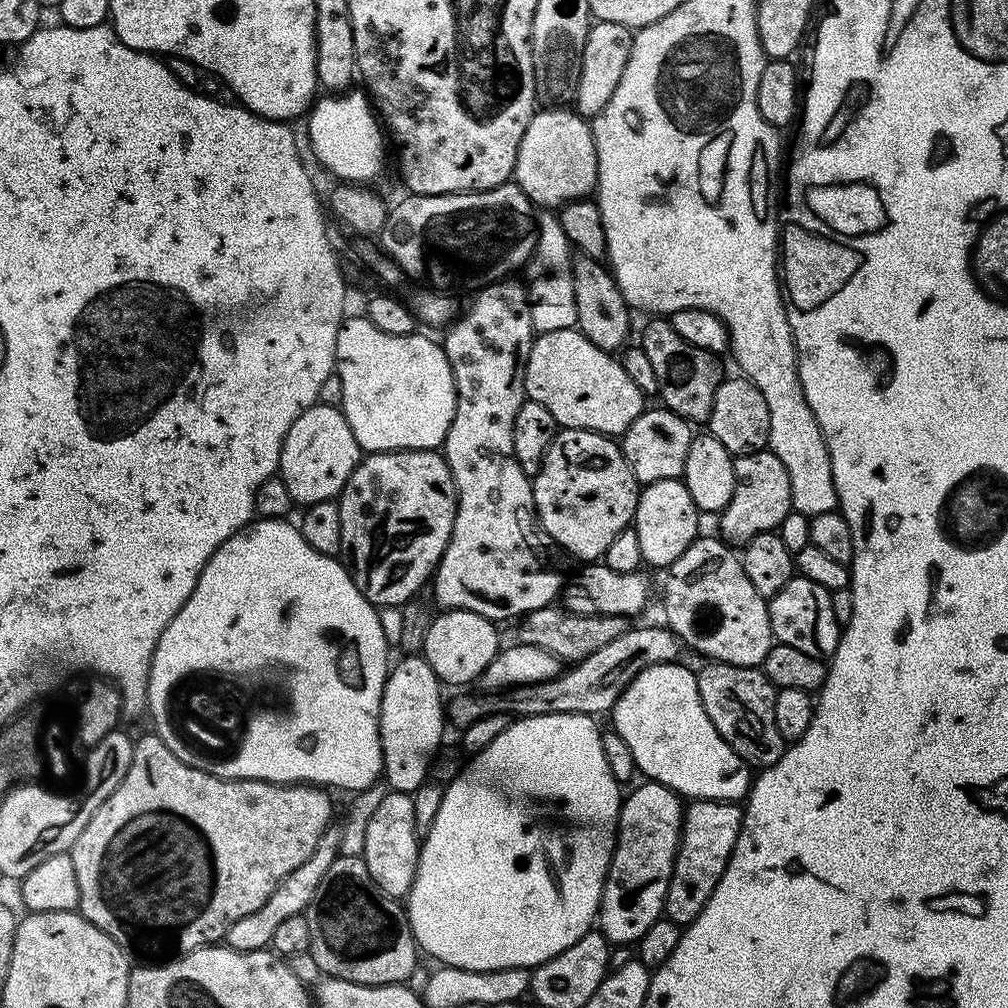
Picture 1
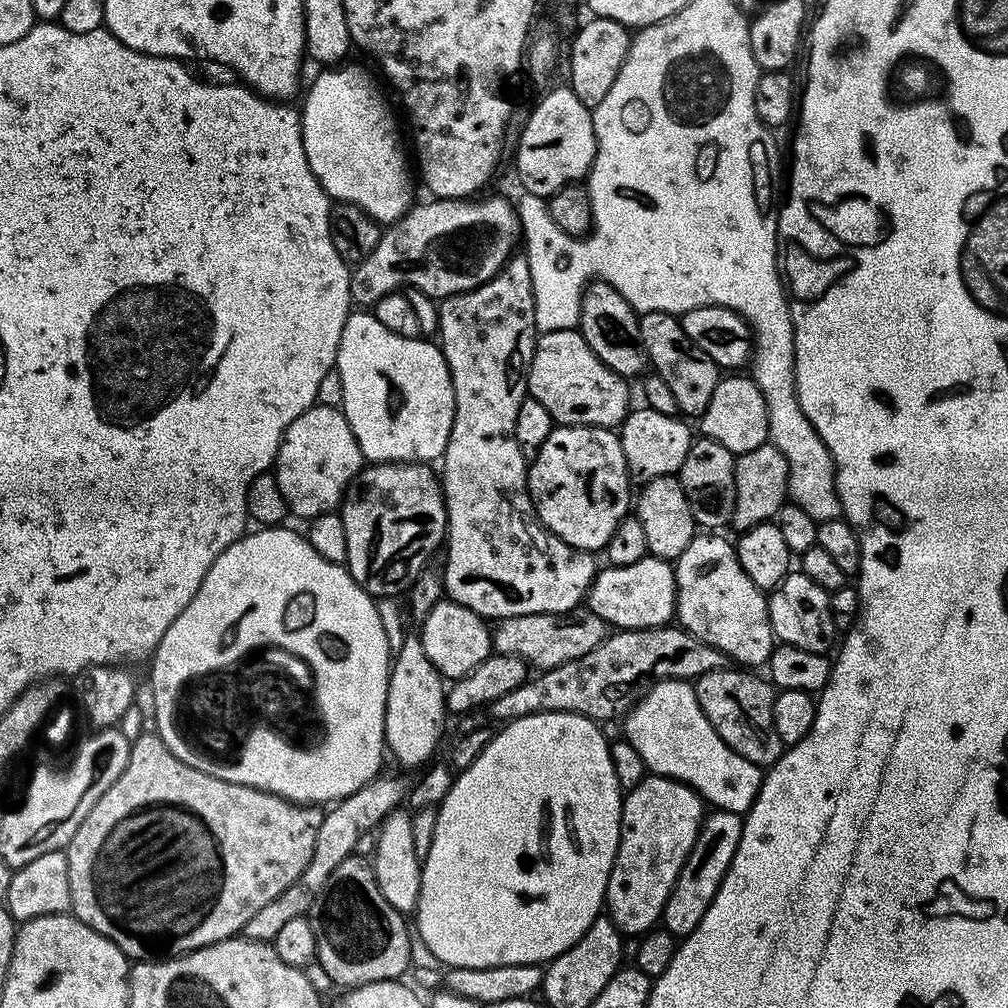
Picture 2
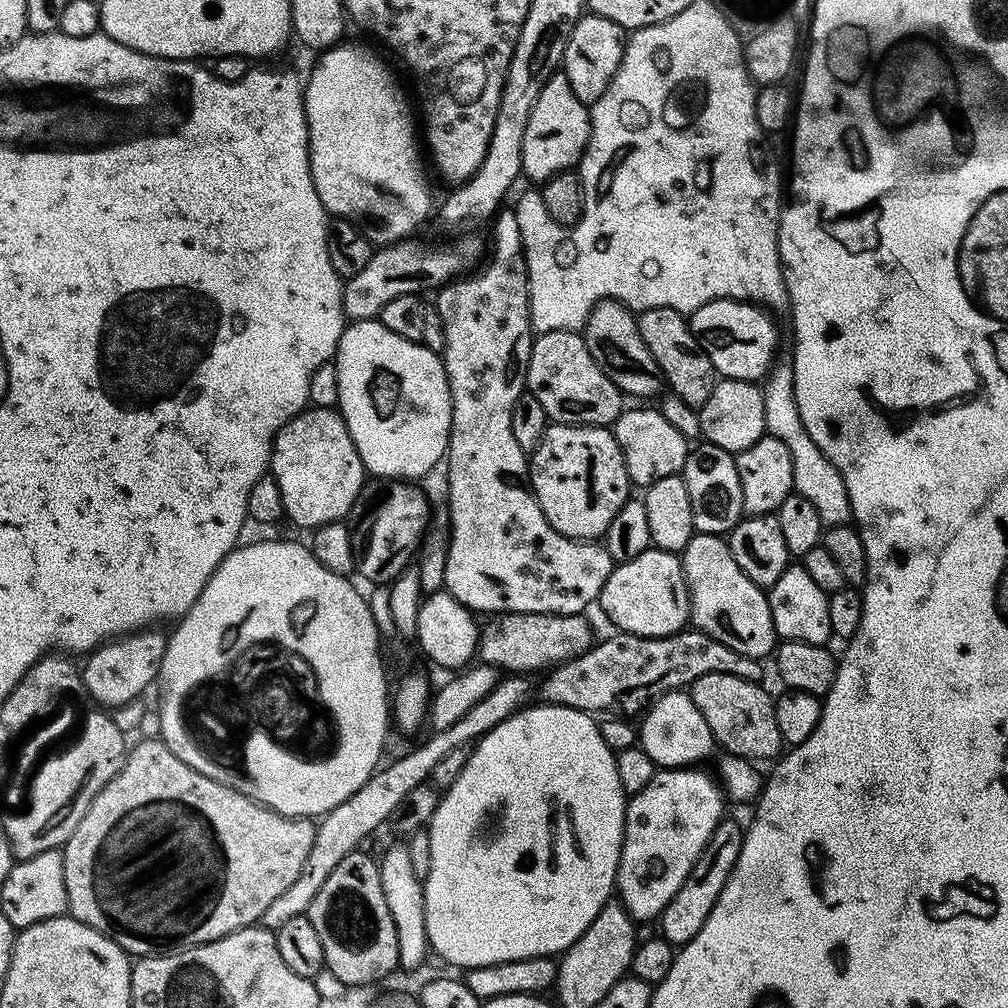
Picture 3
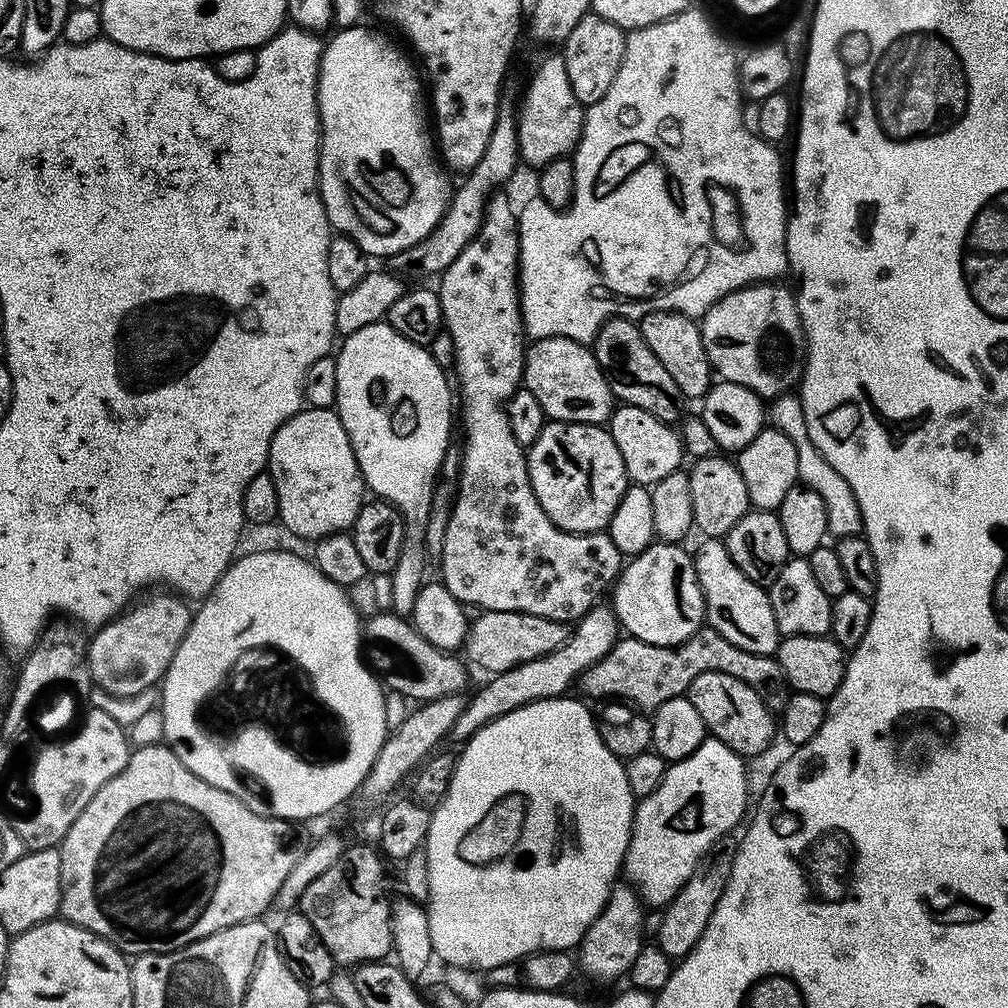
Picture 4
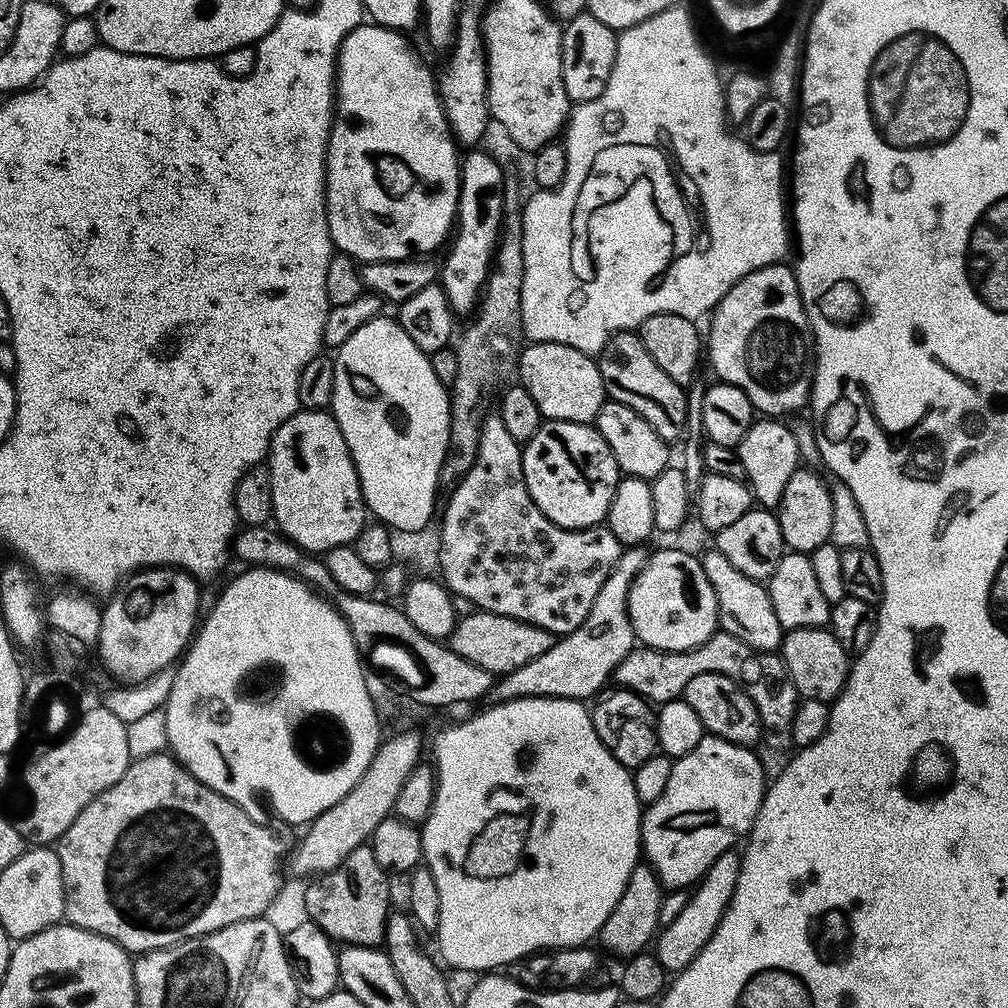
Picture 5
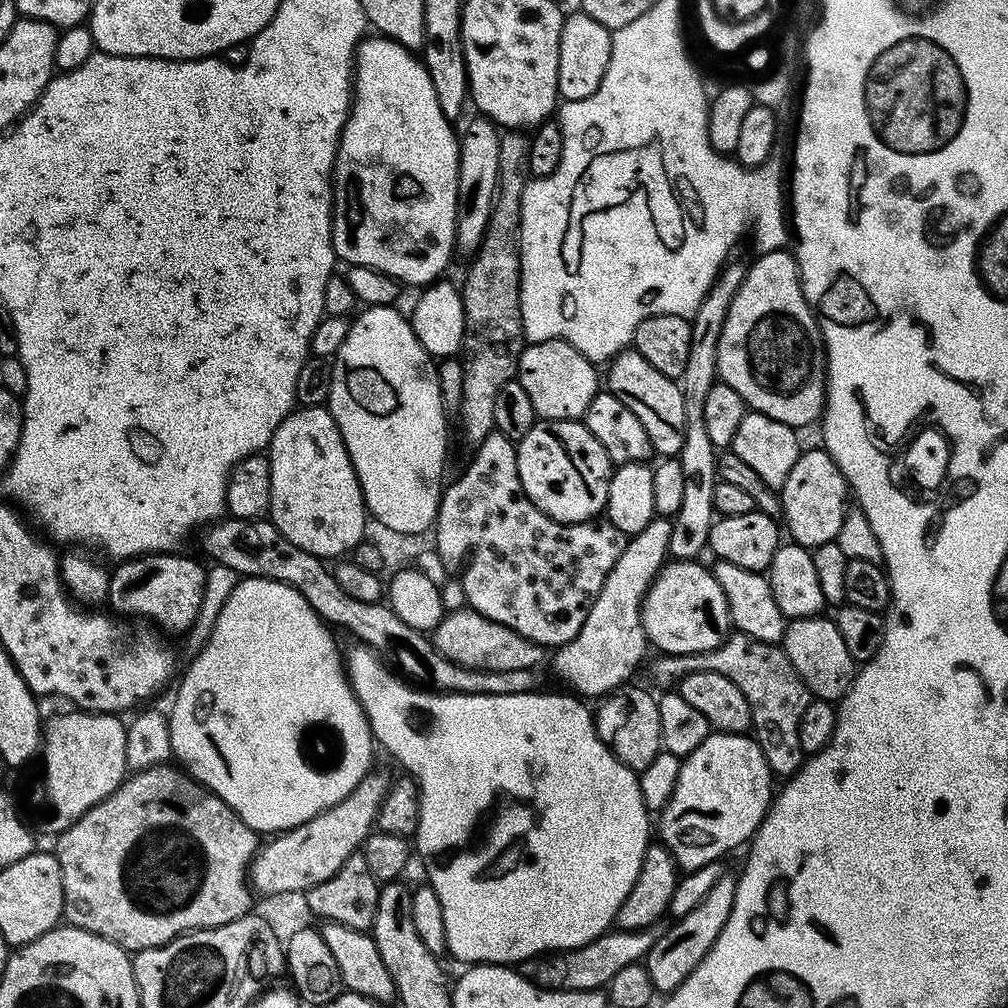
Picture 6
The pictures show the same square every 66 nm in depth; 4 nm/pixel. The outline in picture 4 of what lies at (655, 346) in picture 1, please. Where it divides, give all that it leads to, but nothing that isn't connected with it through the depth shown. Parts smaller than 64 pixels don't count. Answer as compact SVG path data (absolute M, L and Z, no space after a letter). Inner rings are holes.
M647 312L639 317L640 333L646 338L646 346L654 350L654 358L662 362L662 367L674 378L681 397L699 401L708 395L714 384L712 364L708 361L706 346L702 346L699 323L684 312Z

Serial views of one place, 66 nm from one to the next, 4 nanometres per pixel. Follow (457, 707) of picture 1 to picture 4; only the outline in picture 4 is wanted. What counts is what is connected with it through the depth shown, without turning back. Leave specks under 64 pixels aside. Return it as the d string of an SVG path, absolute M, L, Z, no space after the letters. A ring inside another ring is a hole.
M705 626L675 648L654 646L631 638L617 639L614 647L598 663L583 672L578 684L584 687L585 697L593 696L600 701L615 698L620 702L631 702L637 709L652 714L667 700L684 696L690 682L694 682L698 674L707 672L730 674L730 678L738 678L757 690L781 687L784 679L775 656L750 654L750 650L734 646L734 642L726 642L718 630Z

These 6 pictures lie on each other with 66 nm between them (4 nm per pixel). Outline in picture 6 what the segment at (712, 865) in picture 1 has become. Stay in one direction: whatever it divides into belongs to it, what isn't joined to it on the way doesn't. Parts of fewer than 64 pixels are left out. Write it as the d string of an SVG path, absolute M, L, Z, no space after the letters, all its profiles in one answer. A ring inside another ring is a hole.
M735 875L719 876L714 882L714 886L710 886L710 894L706 894L706 898L702 898L702 902L698 902L698 906L694 906L694 910L690 910L690 914L679 917L665 932L661 931L657 935L654 946L646 957L646 967L652 979L652 987L657 993L670 994L678 986L682 986L682 982L686 982L686 978L690 978L690 974L696 969L698 962L702 962L702 958L706 958L706 954L714 946L718 934L722 934L722 926L726 926L726 922L730 918L730 910L734 910L736 882Z

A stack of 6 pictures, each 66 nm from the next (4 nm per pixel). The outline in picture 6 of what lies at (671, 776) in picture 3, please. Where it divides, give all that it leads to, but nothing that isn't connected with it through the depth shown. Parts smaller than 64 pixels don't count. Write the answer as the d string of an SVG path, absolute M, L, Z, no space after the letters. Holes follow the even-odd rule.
M713 731L686 757L683 757L678 782L670 802L658 813L660 820L659 843L676 859L677 869L685 873L698 870L707 864L717 863L727 852L739 844L747 845L756 834L756 828L764 821L764 815L774 799L774 777L768 768L762 750L751 735L739 732Z

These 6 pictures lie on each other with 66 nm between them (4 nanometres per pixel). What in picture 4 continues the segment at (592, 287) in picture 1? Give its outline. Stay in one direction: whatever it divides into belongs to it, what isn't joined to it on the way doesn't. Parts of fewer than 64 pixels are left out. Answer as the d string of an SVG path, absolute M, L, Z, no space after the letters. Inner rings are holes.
M628 318L608 320L598 330L590 347L607 375L613 397L620 404L638 406L654 414L663 424L675 425L681 419L682 397L678 386L674 386L674 378L670 378L670 373L662 367L662 362L654 358L654 350L646 346L646 338L642 338L639 323Z

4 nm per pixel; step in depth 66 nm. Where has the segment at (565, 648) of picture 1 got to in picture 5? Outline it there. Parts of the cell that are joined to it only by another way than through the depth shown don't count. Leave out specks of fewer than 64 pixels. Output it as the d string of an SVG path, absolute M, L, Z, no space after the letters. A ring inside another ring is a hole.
M472 610L469 616L461 615L450 637L450 646L462 654L466 662L474 662L474 666L482 666L482 670L493 674L513 672L526 666L526 662L534 662L534 658L546 654L553 643L553 633L542 626L483 610Z

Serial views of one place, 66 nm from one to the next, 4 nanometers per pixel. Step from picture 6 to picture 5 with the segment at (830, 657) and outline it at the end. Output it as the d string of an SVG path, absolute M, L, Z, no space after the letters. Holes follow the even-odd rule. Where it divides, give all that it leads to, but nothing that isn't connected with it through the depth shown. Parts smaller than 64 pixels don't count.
M827 627L790 628L784 633L778 654L784 659L786 670L794 682L796 692L802 698L817 699L826 705L840 697L844 683L848 681L850 653L842 650L838 638Z

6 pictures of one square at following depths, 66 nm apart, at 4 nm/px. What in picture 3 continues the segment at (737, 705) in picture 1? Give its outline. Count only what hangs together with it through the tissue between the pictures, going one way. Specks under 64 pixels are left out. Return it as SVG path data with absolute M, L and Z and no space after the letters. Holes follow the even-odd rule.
M721 672L702 674L702 678L691 684L690 695L694 706L698 706L702 718L706 718L713 741L719 747L721 744L725 753L753 762L771 761L781 755L782 741L775 718L776 701L764 686L755 680Z

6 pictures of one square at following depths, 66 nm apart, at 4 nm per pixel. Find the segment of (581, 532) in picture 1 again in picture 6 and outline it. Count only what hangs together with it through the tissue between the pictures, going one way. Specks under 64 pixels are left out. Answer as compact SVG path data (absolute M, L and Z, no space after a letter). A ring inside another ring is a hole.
M542 420L516 444L518 458L518 478L522 478L522 490L551 520L560 524L583 524L605 511L608 506L608 491L612 481L614 465L611 458L602 450L602 442L590 434L590 430L580 420Z

